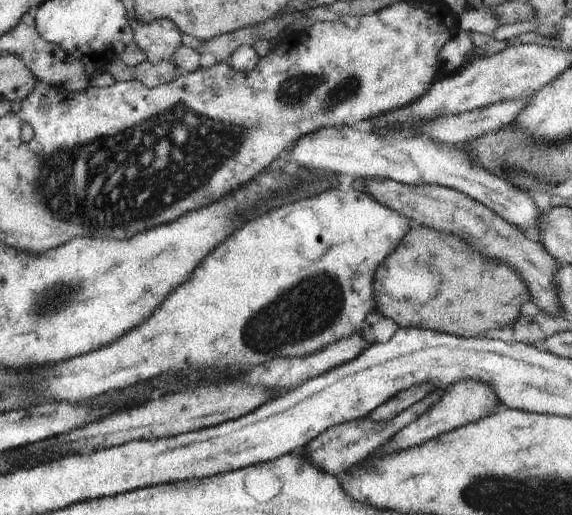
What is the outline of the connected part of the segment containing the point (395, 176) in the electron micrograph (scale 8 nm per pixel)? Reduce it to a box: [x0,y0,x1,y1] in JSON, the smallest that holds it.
[289,126,544,232]

